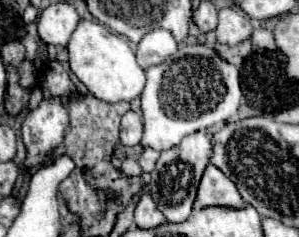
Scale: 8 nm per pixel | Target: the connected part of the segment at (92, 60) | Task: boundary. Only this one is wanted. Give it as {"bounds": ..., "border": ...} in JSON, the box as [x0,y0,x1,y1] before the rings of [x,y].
{"bounds":[69,20,145,104],"border":[[[81,20],[69,40],[69,66],[71,72],[87,86],[87,90],[109,104],[131,102],[141,96],[145,88],[145,70],[137,64],[135,52],[125,38],[109,32],[107,26],[95,20]]]}

